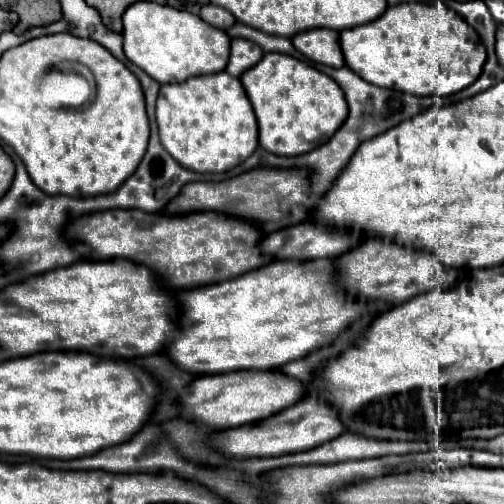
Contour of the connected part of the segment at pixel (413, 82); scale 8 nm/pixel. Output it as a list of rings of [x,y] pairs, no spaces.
[[[398,4],[378,20],[340,32],[346,66],[366,82],[414,96],[450,96],[476,80],[486,60],[474,28],[444,4]]]

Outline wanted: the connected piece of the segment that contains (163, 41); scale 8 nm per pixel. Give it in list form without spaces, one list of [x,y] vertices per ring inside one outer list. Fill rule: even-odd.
[[[136,2],[124,12],[124,54],[160,84],[180,84],[190,76],[216,74],[228,64],[230,38],[198,16],[156,2]]]

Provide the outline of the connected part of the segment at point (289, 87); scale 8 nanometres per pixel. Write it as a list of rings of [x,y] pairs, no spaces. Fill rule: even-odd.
[[[266,54],[260,64],[240,76],[258,120],[258,142],[278,156],[300,156],[322,146],[344,124],[348,104],[342,88],[304,60],[288,54]]]

